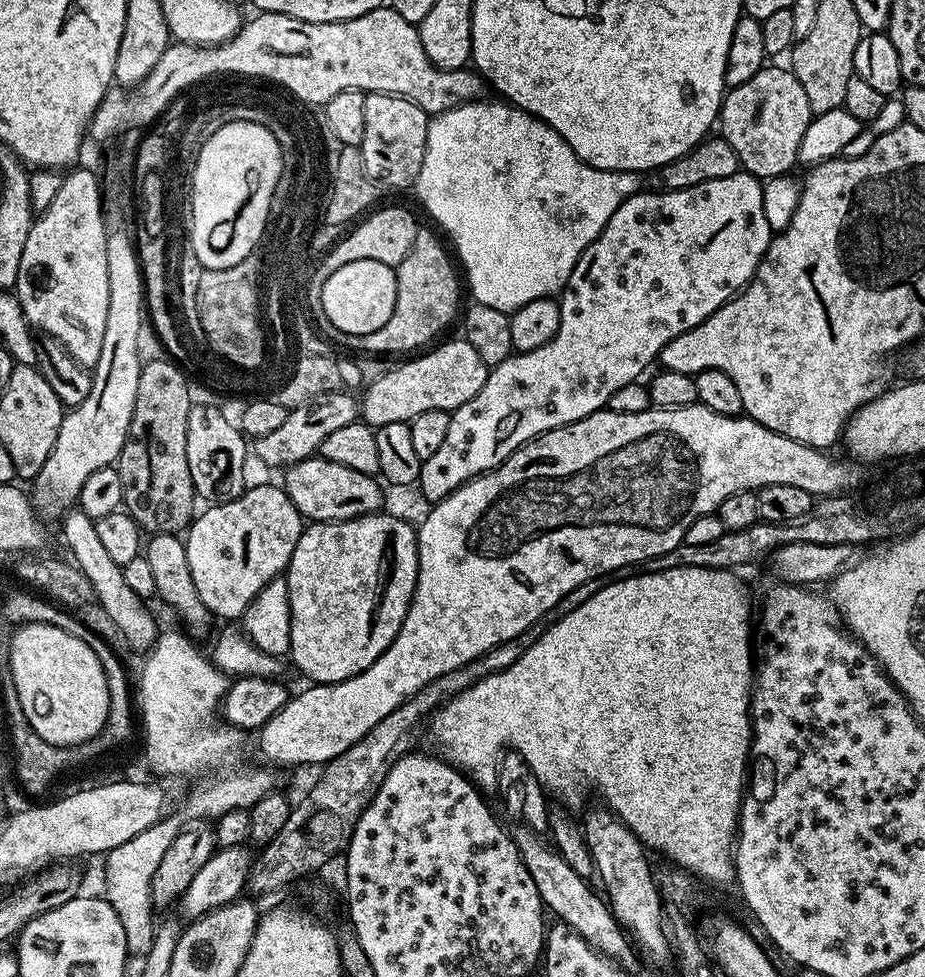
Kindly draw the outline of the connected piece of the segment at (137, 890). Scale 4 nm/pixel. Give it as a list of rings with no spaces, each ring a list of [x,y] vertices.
[[[169,814],[159,820],[150,830],[142,830],[130,838],[130,842],[122,842],[114,850],[110,850],[104,857],[104,892],[103,899],[107,900],[110,906],[118,914],[118,918],[124,925],[131,925],[132,916],[148,916],[154,912],[154,905],[150,898],[150,882],[154,878],[154,870],[158,870],[158,862],[162,862],[162,854],[174,842],[178,831],[178,823],[175,815]]]

